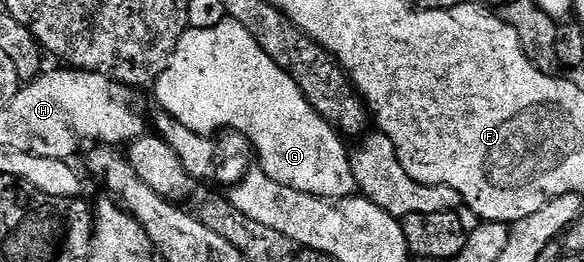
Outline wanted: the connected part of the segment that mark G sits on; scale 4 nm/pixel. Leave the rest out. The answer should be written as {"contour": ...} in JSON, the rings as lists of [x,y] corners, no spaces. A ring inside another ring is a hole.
{"contour":[[[225,19],[218,27],[184,30],[182,39],[162,75],[154,82],[161,110],[200,134],[216,135],[223,129],[236,129],[249,140],[261,168],[270,179],[311,197],[339,199],[357,192],[349,150],[344,150],[341,134],[314,111],[304,92],[289,73],[282,71],[239,23]]]}

